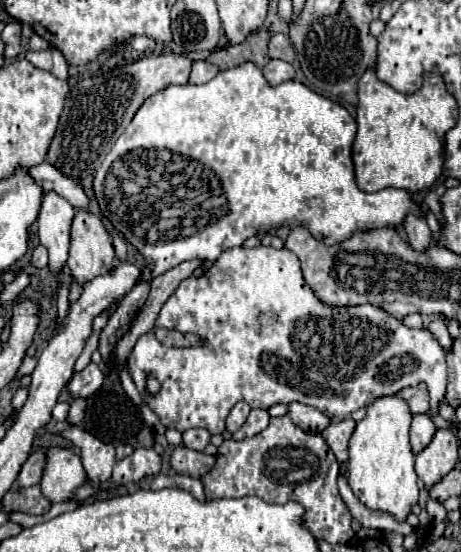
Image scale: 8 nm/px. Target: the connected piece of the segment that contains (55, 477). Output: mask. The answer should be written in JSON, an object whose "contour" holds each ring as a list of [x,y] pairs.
{"contour":[[[65,448],[47,450],[47,466],[41,480],[41,492],[51,504],[71,500],[71,494],[85,482],[87,474],[77,454]]]}

